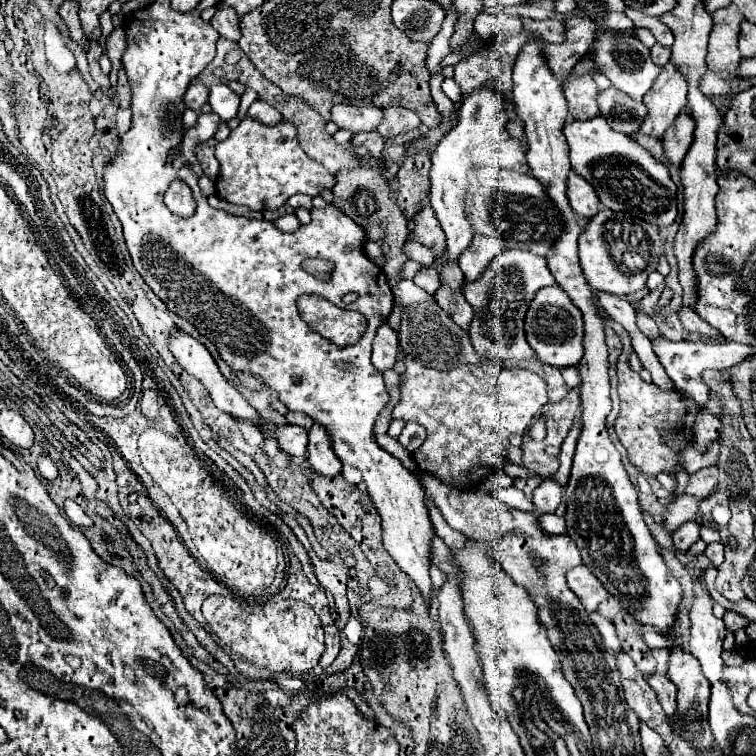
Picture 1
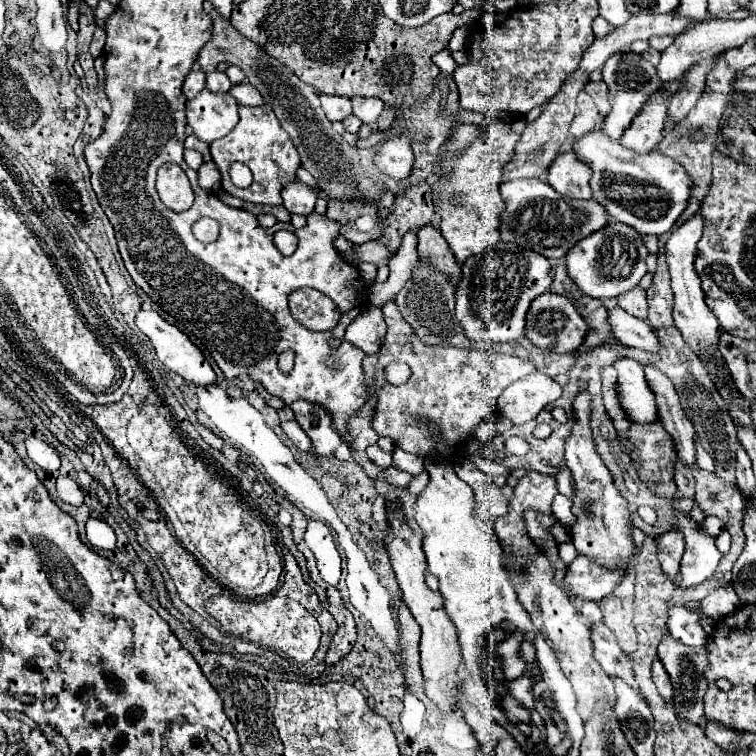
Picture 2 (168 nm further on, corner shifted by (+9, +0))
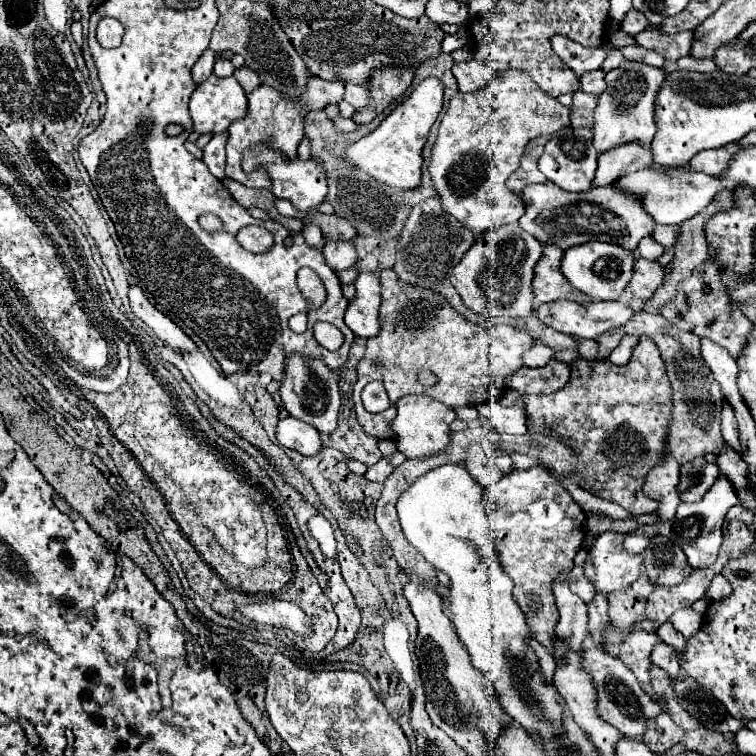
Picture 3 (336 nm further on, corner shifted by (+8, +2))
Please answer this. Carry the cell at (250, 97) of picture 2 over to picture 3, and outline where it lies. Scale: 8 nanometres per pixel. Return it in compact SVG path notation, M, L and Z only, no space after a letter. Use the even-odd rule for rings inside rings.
M247 66L237 68L233 76L239 80L239 84L243 86L243 90L245 90L247 94L249 94L249 90L255 90L255 86L261 84L261 82L259 82L259 76L257 76L251 68L247 68Z

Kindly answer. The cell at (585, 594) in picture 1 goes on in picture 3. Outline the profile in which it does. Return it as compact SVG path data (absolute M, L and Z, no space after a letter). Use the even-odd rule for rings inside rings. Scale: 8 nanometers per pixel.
M603 534L591 546L585 562L585 574L593 580L595 588L605 594L631 586L643 574L643 558L627 554L627 550L619 546L621 540L623 536Z

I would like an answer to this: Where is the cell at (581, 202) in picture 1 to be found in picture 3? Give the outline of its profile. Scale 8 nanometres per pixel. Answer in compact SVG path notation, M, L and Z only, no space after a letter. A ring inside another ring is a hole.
M567 126L559 132L555 132L551 136L551 140L545 144L545 152L539 158L539 170L559 188L567 190L567 192L583 192L589 190L595 178L595 170L597 170L597 158L599 152L595 150L595 146L591 144L593 140L593 132L589 128L573 128Z

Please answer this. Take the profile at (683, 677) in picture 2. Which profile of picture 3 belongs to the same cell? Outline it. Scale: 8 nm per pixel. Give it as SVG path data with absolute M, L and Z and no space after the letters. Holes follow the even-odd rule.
M665 622L665 624L657 630L657 636L659 636L663 642L667 642L669 646L673 646L679 654L683 652L685 636L683 636L683 634L679 634L679 632L673 628L673 624L671 624L671 622Z

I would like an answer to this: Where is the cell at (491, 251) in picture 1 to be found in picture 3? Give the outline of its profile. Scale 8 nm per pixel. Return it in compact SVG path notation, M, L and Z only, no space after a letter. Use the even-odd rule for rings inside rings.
M503 70L501 76L491 78L487 86L483 86L477 92L465 94L457 92L451 98L449 110L443 116L437 132L437 140L431 152L429 172L433 176L433 184L437 188L437 194L441 196L443 210L451 216L455 216L463 226L475 232L475 236L485 234L487 230L503 224L517 222L523 212L523 198L511 194L505 186L507 178L519 168L519 158L525 150L525 146L539 136L553 134L569 124L569 108L563 106L557 98L547 96L531 78L527 72L521 70Z

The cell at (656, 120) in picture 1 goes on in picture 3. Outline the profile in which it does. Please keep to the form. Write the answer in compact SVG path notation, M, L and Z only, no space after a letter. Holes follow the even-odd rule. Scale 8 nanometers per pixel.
M621 146L619 150L609 150L607 154L599 156L599 168L597 168L593 186L615 186L623 176L627 176L631 172L637 172L641 168L647 168L651 164L653 164L651 150L643 150L641 146Z

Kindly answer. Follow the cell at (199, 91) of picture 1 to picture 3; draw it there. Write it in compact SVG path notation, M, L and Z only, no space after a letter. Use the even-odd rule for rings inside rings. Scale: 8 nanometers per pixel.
M209 48L199 56L199 60L193 66L193 82L201 84L207 76L213 74L213 62L215 62L215 52L211 52Z

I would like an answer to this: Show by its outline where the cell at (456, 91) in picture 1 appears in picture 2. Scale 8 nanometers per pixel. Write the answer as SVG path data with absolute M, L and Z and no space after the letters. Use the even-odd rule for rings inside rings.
M446 48L446 50L442 50L442 52L438 52L436 66L440 68L442 76L450 76L450 74L452 74L452 70L456 68L456 62L452 60L452 56L450 56L450 50L448 50L448 48Z

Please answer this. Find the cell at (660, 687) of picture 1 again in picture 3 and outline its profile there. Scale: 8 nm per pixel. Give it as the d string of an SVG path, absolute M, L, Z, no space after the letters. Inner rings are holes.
M661 640L653 646L653 652L651 652L651 662L653 662L655 666L663 668L663 670L665 670L671 678L679 678L679 676L683 674L677 652L675 652L671 646L663 644Z

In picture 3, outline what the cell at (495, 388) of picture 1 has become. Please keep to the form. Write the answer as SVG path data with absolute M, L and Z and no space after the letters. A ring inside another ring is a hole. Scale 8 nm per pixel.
M395 270L379 272L379 282L381 282L381 308L379 308L381 330L377 336L367 338L367 350L363 360L357 364L357 382L353 386L357 420L367 434L375 438L391 436L389 424L391 418L396 416L397 400L405 394L427 394L451 408L479 406L481 402L487 402L489 396L503 396L503 392L507 390L503 378L517 372L523 366L521 354L533 342L533 338L525 330L493 320L487 320L483 324L469 322L457 310L453 310L451 304L441 294L401 282ZM375 360L379 360L381 366L373 366L371 362ZM419 370L435 372L439 382L433 388L423 386L417 380ZM373 380L383 382L391 400L391 406L379 414L367 412L361 402L363 386ZM489 386L493 386L493 392L489 392Z

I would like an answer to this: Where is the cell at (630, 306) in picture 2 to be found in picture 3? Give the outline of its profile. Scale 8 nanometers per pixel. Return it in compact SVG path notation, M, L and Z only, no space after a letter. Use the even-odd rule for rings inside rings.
M639 258L633 268L629 290L639 298L649 300L655 294L655 290L663 284L663 276L665 276L665 268L659 262Z

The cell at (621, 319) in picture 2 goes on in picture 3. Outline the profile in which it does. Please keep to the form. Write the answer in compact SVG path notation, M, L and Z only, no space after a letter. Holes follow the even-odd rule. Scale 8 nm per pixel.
M559 300L559 302L549 302L549 304L539 306L537 318L541 322L547 322L547 326L551 326L551 328L563 332L563 334L595 340L601 332L623 326L627 320L631 320L633 310L621 300L615 300L615 302L583 302L583 304L573 302L573 300Z

